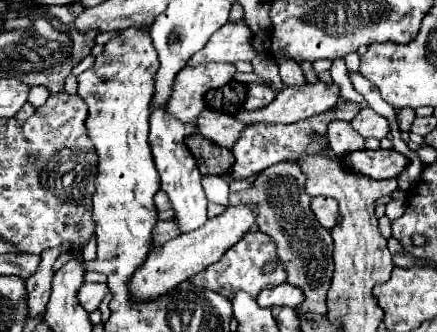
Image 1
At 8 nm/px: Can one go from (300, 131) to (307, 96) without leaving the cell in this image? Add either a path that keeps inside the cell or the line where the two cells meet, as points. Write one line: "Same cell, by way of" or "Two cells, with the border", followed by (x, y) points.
Two cells, with the border (246, 127), (260, 123), (274, 125), (294, 124), (295, 122), (311, 118), (311, 116), (328, 112), (336, 105)

